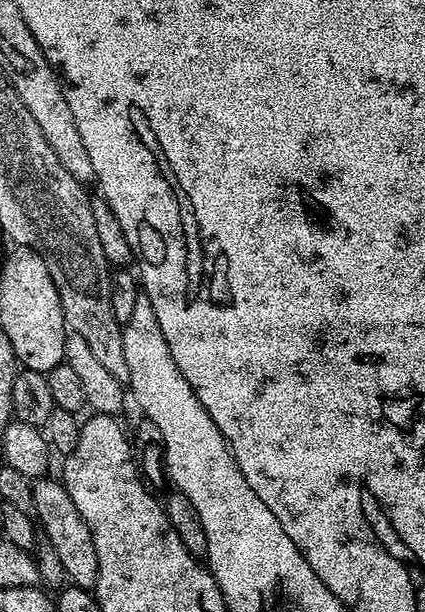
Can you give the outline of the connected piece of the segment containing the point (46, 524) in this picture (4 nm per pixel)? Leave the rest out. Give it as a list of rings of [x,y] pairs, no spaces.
[[[40,479],[33,484],[30,498],[30,509],[42,530],[42,537],[49,541],[51,552],[56,554],[58,563],[62,563],[65,578],[71,584],[91,590],[98,579],[98,551],[94,551],[94,539],[90,535],[90,527],[86,527],[86,519],[78,515],[78,507],[74,507],[74,499],[64,490],[59,480]]]

